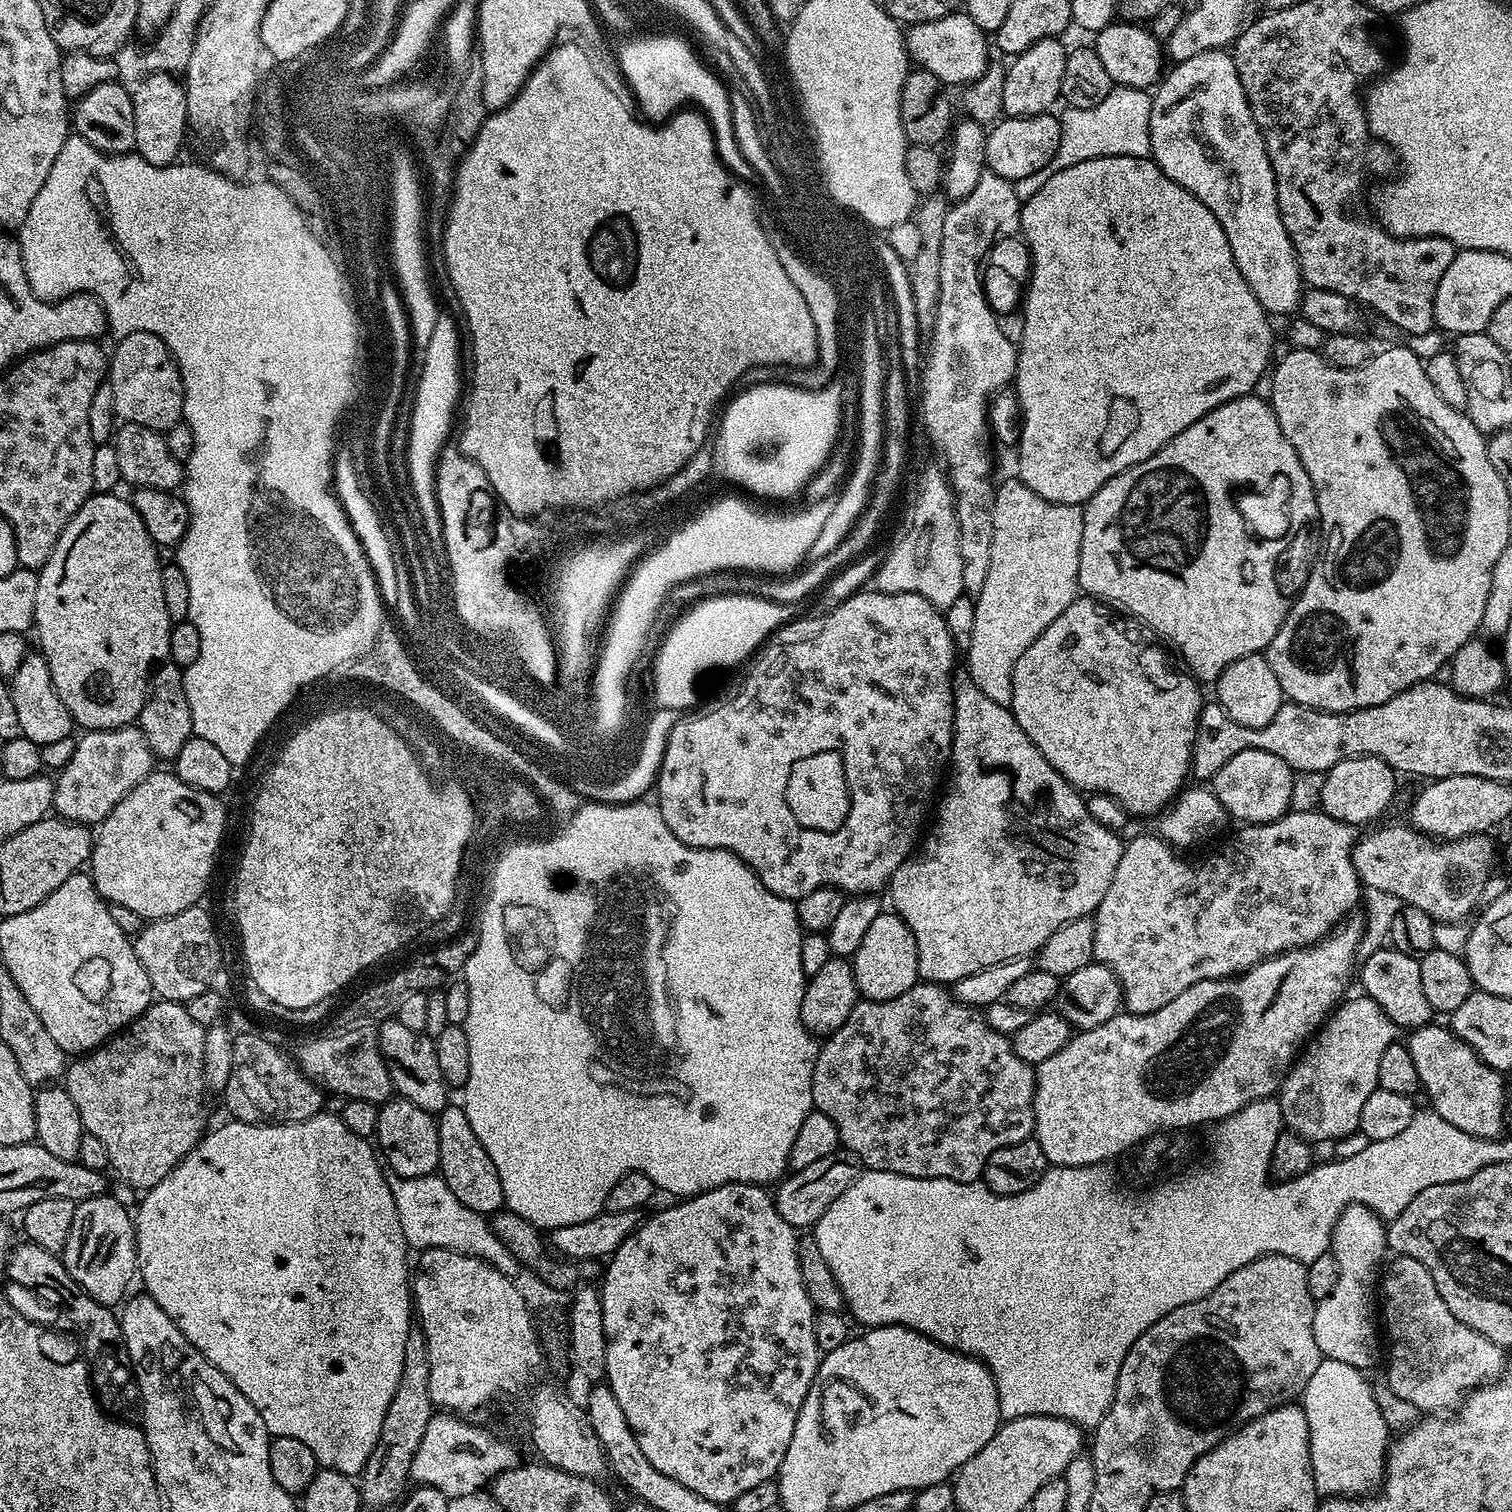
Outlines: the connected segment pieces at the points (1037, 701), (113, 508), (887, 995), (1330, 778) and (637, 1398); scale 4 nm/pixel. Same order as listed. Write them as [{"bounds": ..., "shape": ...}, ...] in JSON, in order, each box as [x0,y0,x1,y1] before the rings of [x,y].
[{"bounds":[1010,595,1201,818],"shape":[[[1081,595],[1073,600],[1070,606],[1066,606],[1066,610],[1062,610],[1062,614],[1058,614],[1058,618],[1054,618],[1054,622],[1050,622],[1050,626],[1046,626],[1046,630],[1042,630],[1042,634],[1038,634],[1038,638],[1026,650],[1026,654],[1022,654],[1022,658],[1018,658],[1012,675],[1012,703],[1010,705],[1012,716],[1018,722],[1018,726],[1022,726],[1022,730],[1030,738],[1030,742],[1034,742],[1034,746],[1038,746],[1038,750],[1046,758],[1046,762],[1050,762],[1050,766],[1054,766],[1054,770],[1058,770],[1058,774],[1062,774],[1062,778],[1066,778],[1066,782],[1073,784],[1081,793],[1113,796],[1132,818],[1152,816],[1155,812],[1155,816],[1163,813],[1180,796],[1186,784],[1184,779],[1189,779],[1192,771],[1192,743],[1196,740],[1196,727],[1200,721],[1201,685],[1196,677],[1187,671],[1179,672],[1168,661],[1167,654],[1159,646],[1161,647],[1154,639],[1152,629],[1145,628],[1139,620],[1113,610],[1107,603]]]},{"bounds":[34,494,173,730],"shape":[[[93,494],[88,497],[70,518],[70,522],[62,530],[50,558],[38,569],[38,598],[34,598],[34,636],[40,639],[39,655],[44,657],[50,670],[50,678],[58,698],[66,706],[66,710],[72,715],[81,729],[95,730],[98,728],[123,728],[139,721],[140,711],[145,700],[150,695],[150,677],[157,667],[158,662],[169,659],[170,634],[172,633],[173,620],[166,614],[166,601],[162,599],[162,559],[158,553],[158,545],[146,534],[146,526],[142,526],[142,518],[138,518],[138,510],[134,510],[131,499],[124,500],[117,494]]]},{"bounds":[850,910,920,1000],"shape":[[[882,910],[878,918],[874,918],[870,930],[866,930],[866,938],[862,938],[862,946],[858,946],[850,959],[856,989],[866,1000],[898,998],[920,980],[918,946],[914,942],[914,934],[904,919],[891,910]]]},{"bounds":[1319,756,1398,826],"shape":[[[1355,756],[1338,762],[1330,771],[1323,773],[1319,807],[1330,818],[1363,826],[1376,820],[1392,804],[1396,796],[1398,773],[1377,756]]]},{"bounds":[599,1184,822,1506],"shape":[[[723,1184],[708,1192],[699,1192],[697,1196],[672,1202],[669,1208],[654,1213],[649,1220],[647,1217],[646,1222],[641,1223],[640,1227],[635,1228],[624,1239],[622,1246],[618,1246],[618,1250],[612,1253],[607,1261],[609,1264],[608,1269],[604,1272],[604,1284],[599,1285],[602,1298],[602,1322],[606,1326],[606,1383],[614,1390],[614,1398],[618,1398],[618,1406],[622,1406],[622,1414],[626,1414],[626,1422],[630,1422],[630,1430],[634,1430],[634,1438],[638,1438],[638,1446],[642,1450],[642,1454],[646,1454],[650,1466],[654,1466],[654,1470],[662,1470],[662,1474],[666,1474],[666,1478],[674,1478],[674,1482],[682,1482],[682,1486],[686,1486],[686,1490],[694,1490],[694,1494],[702,1494],[702,1498],[725,1506],[731,1505],[732,1501],[738,1498],[738,1494],[751,1490],[753,1486],[758,1486],[758,1482],[773,1479],[779,1473],[782,1458],[786,1458],[786,1450],[790,1446],[790,1438],[794,1438],[794,1422],[798,1422],[798,1410],[802,1410],[802,1402],[806,1402],[806,1394],[814,1382],[822,1355],[818,1342],[814,1338],[817,1309],[812,1307],[810,1294],[806,1294],[806,1286],[802,1286],[802,1270],[799,1266],[799,1252],[796,1249],[797,1229],[792,1228],[790,1222],[786,1222],[786,1218],[782,1218],[782,1214],[778,1214],[775,1199],[769,1193],[767,1196],[764,1192],[767,1191],[758,1184]]]}]

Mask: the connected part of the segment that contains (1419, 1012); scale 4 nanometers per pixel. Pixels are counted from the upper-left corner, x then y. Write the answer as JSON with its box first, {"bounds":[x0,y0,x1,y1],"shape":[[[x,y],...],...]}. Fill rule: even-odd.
{"bounds":[1358,946,1434,1030],"shape":[[[1385,946],[1377,952],[1370,953],[1365,958],[1364,965],[1362,964],[1363,960],[1358,968],[1358,980],[1360,976],[1360,984],[1364,987],[1361,988],[1363,995],[1373,999],[1397,1029],[1411,1030],[1433,1023],[1434,1011],[1430,1002],[1426,1000],[1425,991],[1422,990],[1420,962],[1417,957]]]}

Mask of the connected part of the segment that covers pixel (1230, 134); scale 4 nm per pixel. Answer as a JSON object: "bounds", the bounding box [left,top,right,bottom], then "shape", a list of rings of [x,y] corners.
{"bounds":[1151,48,1302,317],"shape":[[[1219,48],[1206,50],[1202,54],[1194,54],[1194,58],[1179,61],[1173,68],[1176,69],[1172,73],[1169,71],[1151,93],[1151,159],[1155,160],[1166,178],[1178,182],[1178,186],[1194,194],[1194,198],[1198,198],[1198,202],[1202,202],[1202,206],[1206,206],[1206,210],[1210,210],[1210,214],[1218,218],[1226,234],[1226,242],[1230,242],[1230,250],[1242,278],[1246,278],[1250,290],[1254,290],[1258,302],[1269,317],[1291,317],[1299,309],[1302,295],[1298,258],[1290,242],[1290,234],[1286,234],[1286,226],[1282,226],[1274,170],[1270,166],[1264,139],[1242,90],[1231,51]]]}

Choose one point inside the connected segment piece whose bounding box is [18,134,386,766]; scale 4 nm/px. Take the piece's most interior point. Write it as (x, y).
(245, 300)

